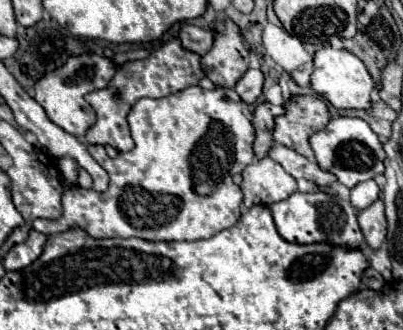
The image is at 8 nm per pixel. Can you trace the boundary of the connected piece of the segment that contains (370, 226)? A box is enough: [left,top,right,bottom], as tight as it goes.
[359,199,387,249]

